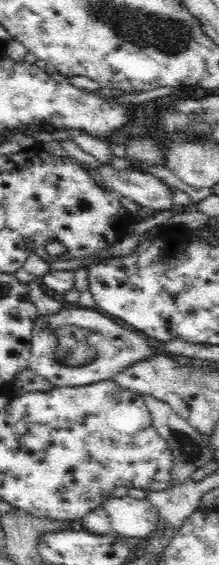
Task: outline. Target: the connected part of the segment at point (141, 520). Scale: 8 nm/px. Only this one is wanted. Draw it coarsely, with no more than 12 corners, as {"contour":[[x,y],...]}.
{"contour":[[107,496],[112,533],[139,540],[158,526],[146,498]]}

